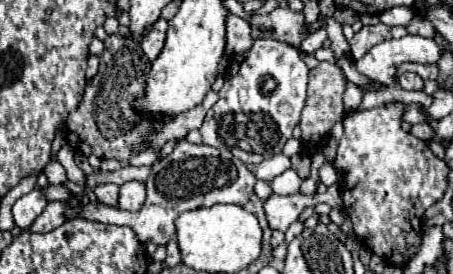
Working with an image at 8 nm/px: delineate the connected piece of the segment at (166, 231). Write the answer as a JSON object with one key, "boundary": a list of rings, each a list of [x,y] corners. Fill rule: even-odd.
{"boundary":[[[182,139],[180,143],[176,143],[174,151],[168,157],[152,165],[150,177],[146,181],[148,197],[138,213],[108,207],[104,203],[86,203],[82,205],[82,217],[89,221],[129,226],[140,243],[152,241],[156,245],[166,245],[176,233],[174,221],[180,213],[198,207],[212,207],[216,203],[244,205],[252,195],[254,183],[254,173],[250,173],[246,165],[240,159],[236,159],[230,151],[220,151],[210,145],[192,145]]]}

